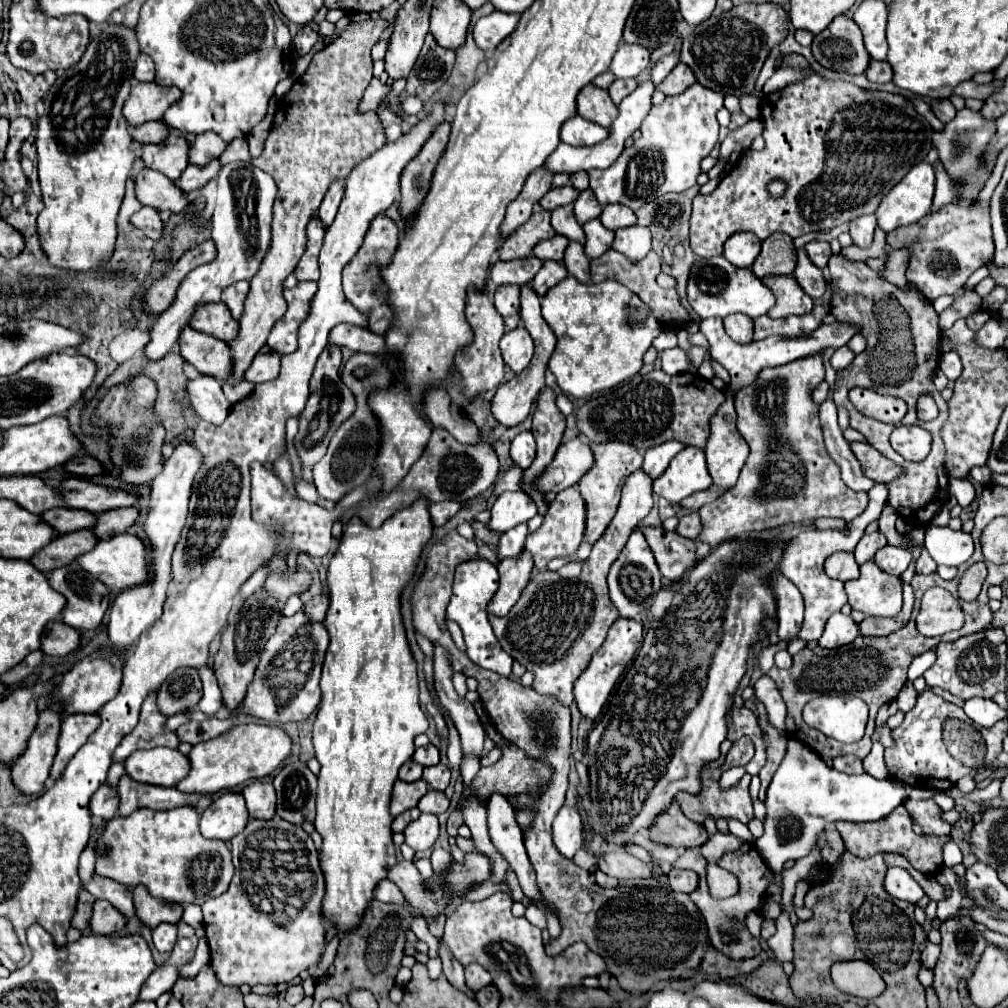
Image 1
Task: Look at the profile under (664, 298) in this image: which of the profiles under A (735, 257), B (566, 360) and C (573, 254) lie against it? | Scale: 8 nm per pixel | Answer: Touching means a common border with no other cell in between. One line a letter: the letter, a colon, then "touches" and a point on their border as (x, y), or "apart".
A: apart
B: touches (632, 293)
C: touches (588, 271)

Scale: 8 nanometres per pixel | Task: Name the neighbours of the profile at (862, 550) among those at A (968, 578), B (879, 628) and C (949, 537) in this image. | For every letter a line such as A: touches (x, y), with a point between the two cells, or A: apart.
A: apart
B: apart
C: apart

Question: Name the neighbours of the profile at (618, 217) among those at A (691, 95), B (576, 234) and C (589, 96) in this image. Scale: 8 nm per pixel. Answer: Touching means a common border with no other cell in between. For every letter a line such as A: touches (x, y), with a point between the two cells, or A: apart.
A: touches (621, 204)
B: apart
C: apart

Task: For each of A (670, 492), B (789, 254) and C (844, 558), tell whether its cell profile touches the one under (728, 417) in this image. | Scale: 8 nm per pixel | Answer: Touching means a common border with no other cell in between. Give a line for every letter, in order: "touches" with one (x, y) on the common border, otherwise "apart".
A: touches (709, 474)
B: apart
C: apart

